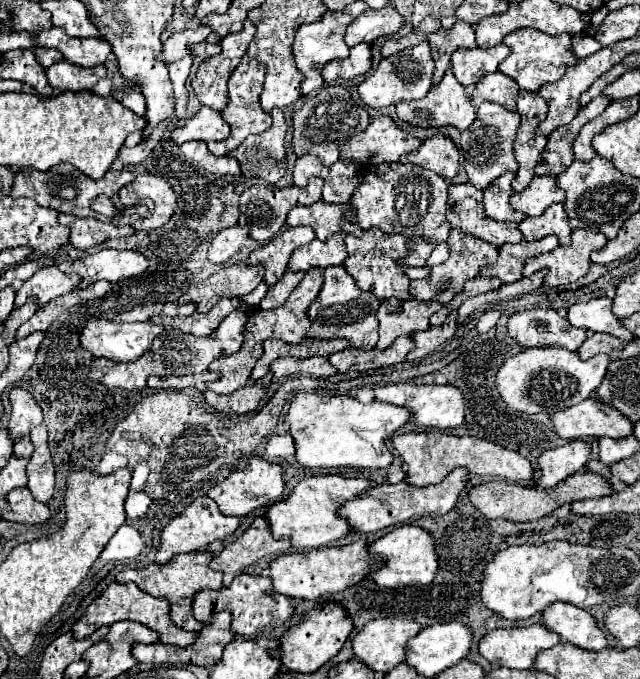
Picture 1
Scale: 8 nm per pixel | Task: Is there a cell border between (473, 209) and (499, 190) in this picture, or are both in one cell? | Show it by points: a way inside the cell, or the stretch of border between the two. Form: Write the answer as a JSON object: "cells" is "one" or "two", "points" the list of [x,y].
{"cells":"two","points":[[483,192],[483,204],[485,207],[485,212],[488,214],[488,217],[490,217],[490,219],[495,219],[499,222],[512,222],[518,224]]}

